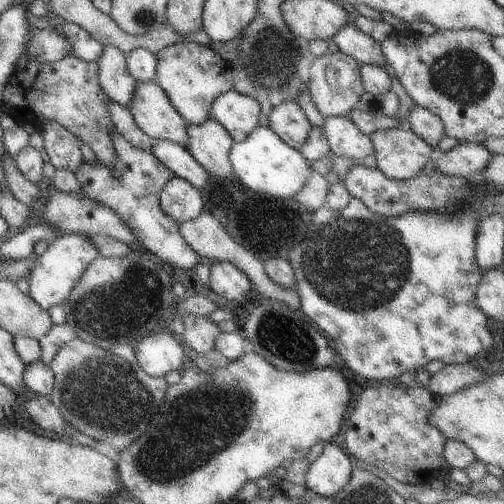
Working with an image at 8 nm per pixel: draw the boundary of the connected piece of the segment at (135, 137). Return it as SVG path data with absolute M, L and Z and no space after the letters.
M108 99L108 112L113 126L130 144L143 151L151 151L156 139L151 139L141 128L138 128L128 108Z

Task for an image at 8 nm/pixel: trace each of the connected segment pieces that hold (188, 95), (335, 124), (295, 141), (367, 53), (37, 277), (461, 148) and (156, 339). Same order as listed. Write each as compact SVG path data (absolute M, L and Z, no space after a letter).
M178 43L155 54L157 60L154 81L169 98L171 105L185 118L188 124L203 123L211 116L211 106L218 95L234 88L236 71L206 45Z
M348 116L325 119L323 130L336 157L354 158L361 163L363 158L373 154L371 135L363 133Z
M284 101L274 106L269 114L268 126L286 144L299 151L314 127L302 107L294 101Z
M346 23L332 38L336 46L362 65L384 67L387 60L381 44L364 34L354 23Z
M70 233L56 237L49 242L45 252L38 257L36 266L31 270L29 295L47 311L53 306L63 306L90 263L98 256L98 247L89 233Z
M460 143L437 156L435 170L449 177L475 177L486 168L492 155L482 144Z
M172 329L167 332L152 332L134 345L136 348L137 361L150 376L163 377L167 372L183 369L189 364L184 355L184 350L180 345L181 338L173 335L170 331L172 331Z

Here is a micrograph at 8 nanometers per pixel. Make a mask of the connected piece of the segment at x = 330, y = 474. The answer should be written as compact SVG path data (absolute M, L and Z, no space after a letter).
M329 442L307 472L306 488L310 494L333 497L350 480L353 462L342 448Z

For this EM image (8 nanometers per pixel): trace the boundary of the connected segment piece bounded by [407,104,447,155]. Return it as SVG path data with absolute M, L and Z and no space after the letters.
M416 104L408 115L407 127L431 146L435 155L438 155L439 144L447 136L444 123L439 116Z

